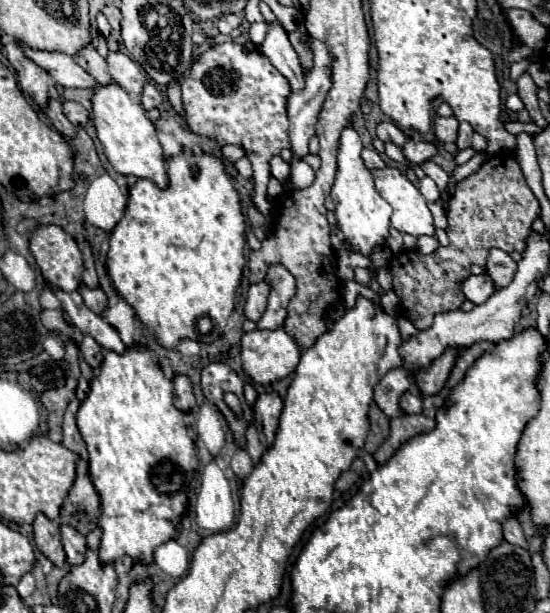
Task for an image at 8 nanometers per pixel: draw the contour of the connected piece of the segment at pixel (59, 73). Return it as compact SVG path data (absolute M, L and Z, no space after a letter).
M18 42L24 56L30 58L34 64L38 64L40 68L44 68L56 84L64 86L64 88L94 88L98 86L98 82L86 72L82 70L72 56L64 54L64 52L46 52L46 50L34 50L28 48L26 44Z

